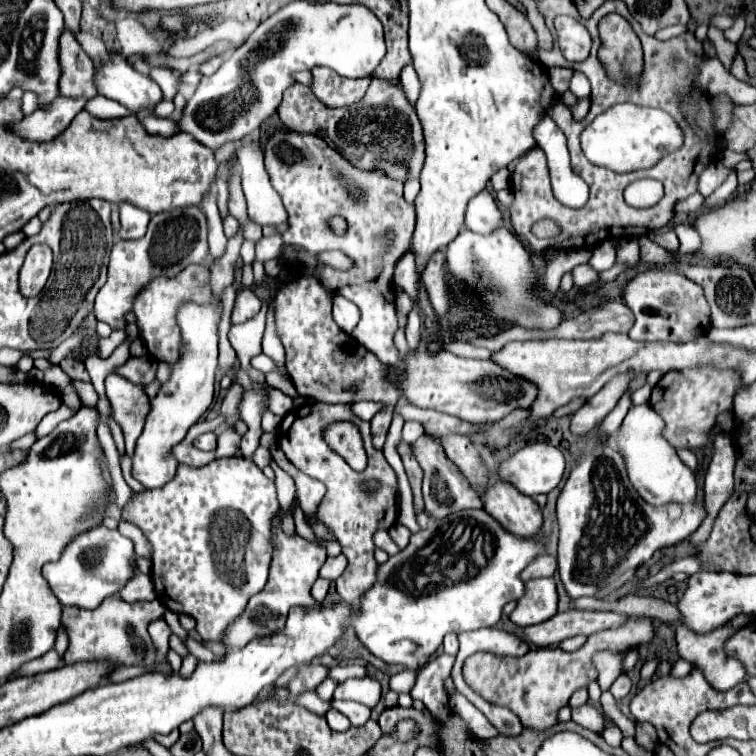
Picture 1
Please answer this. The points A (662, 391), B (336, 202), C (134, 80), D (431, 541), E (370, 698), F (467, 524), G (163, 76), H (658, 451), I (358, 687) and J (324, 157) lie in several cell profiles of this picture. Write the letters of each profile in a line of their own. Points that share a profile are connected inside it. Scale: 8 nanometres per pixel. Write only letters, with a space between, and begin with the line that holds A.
A
B J
C
D F
E I
G
H

